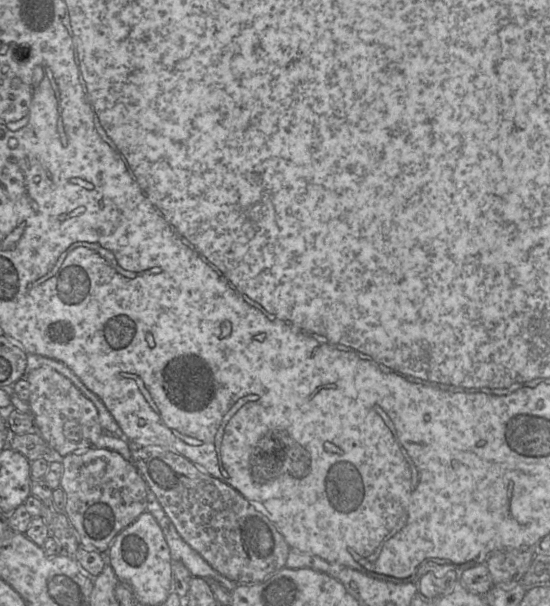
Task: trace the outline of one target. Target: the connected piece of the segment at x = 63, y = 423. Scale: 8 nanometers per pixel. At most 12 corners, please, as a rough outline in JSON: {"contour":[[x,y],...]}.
{"contour":[[29,367],[38,432],[58,458],[103,433],[98,410],[68,378]]}

